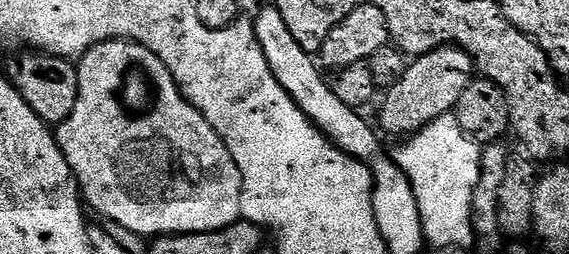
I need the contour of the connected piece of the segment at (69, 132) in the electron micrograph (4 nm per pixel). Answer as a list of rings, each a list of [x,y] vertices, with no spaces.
[[[108,40],[102,44],[96,44],[91,51],[80,57],[76,65],[77,77],[79,78],[79,98],[75,102],[75,110],[71,110],[71,118],[56,125],[55,135],[57,145],[67,158],[71,166],[74,178],[77,179],[78,189],[83,197],[84,203],[90,209],[94,208],[106,221],[114,220],[120,226],[134,231],[135,234],[146,238],[158,236],[175,236],[186,232],[221,232],[227,226],[237,223],[241,219],[241,191],[243,190],[243,178],[239,166],[235,166],[235,158],[231,158],[231,150],[219,138],[217,131],[187,102],[187,98],[179,90],[171,70],[147,46],[134,44],[131,40]]]

